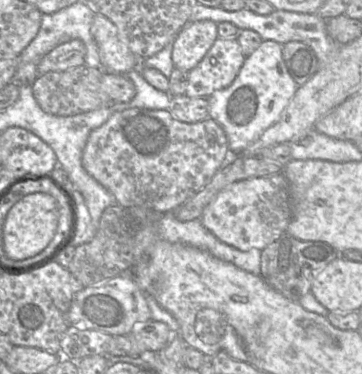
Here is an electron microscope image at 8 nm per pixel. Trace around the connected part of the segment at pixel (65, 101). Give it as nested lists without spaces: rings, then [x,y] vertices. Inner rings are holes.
[[[85,65],[70,68],[70,69],[67,69],[65,71],[51,71],[51,72],[48,72],[48,73],[42,75],[42,76],[37,77],[31,87],[32,87],[34,97],[35,97],[36,101],[38,102],[38,104],[40,105],[40,107],[42,108],[43,111],[45,111],[48,114],[52,114],[52,115],[56,115],[56,116],[74,116],[74,115],[77,115],[77,114],[82,114],[82,113],[89,112],[89,111],[92,111],[92,110],[96,110],[96,109],[99,109],[99,108],[109,107],[113,103],[122,103],[122,102],[114,102],[102,89],[101,78],[102,78],[102,75],[103,75],[104,72],[105,71],[102,71],[101,68],[92,68],[92,67],[88,67],[88,66],[85,66]]]

